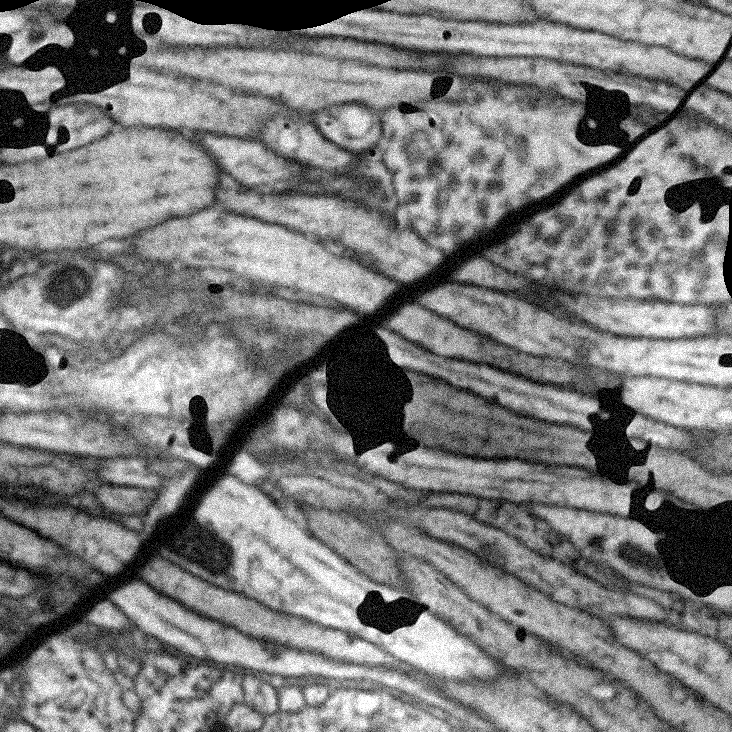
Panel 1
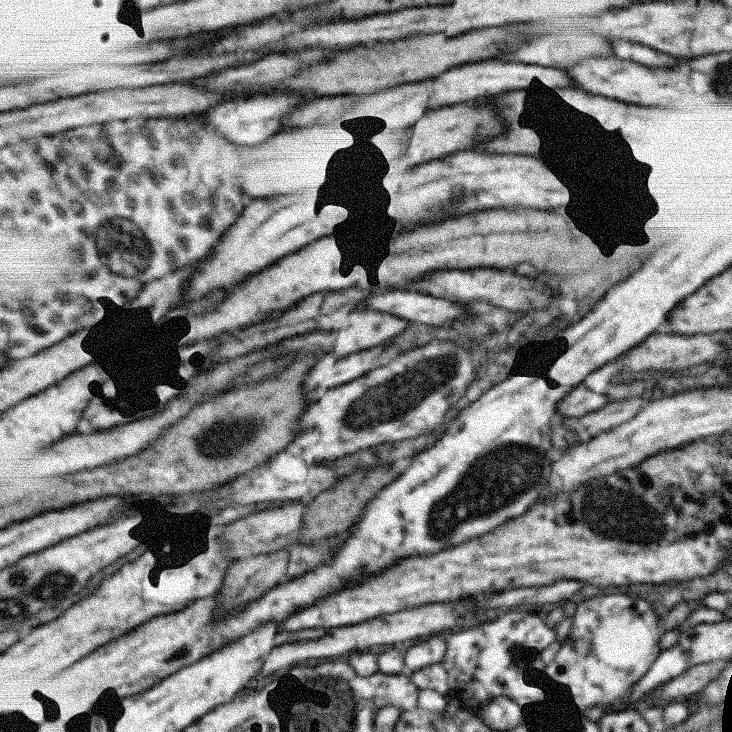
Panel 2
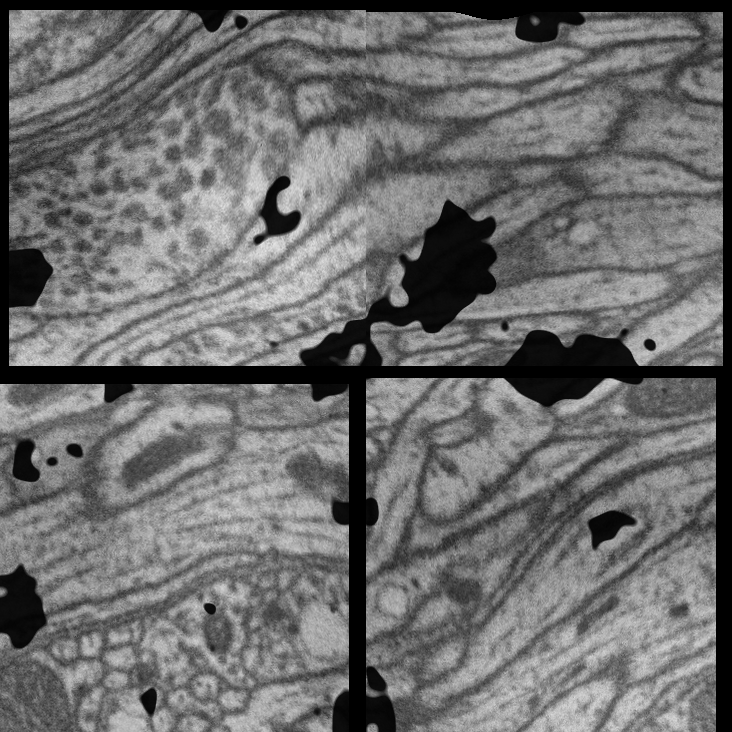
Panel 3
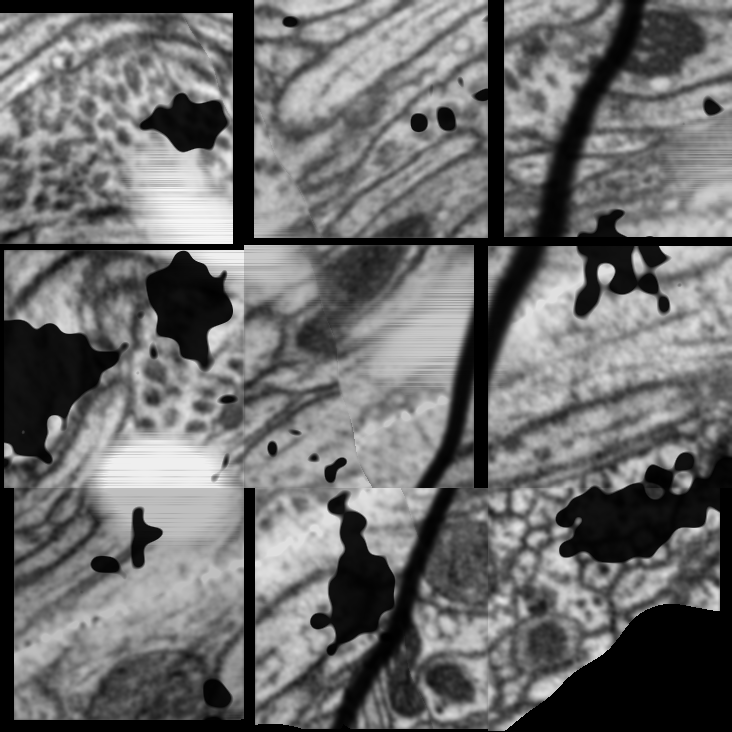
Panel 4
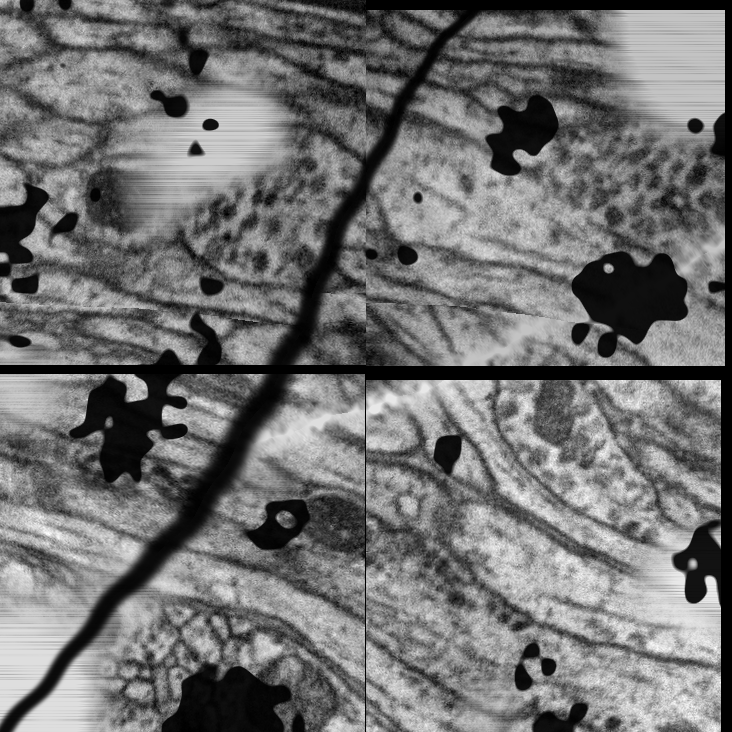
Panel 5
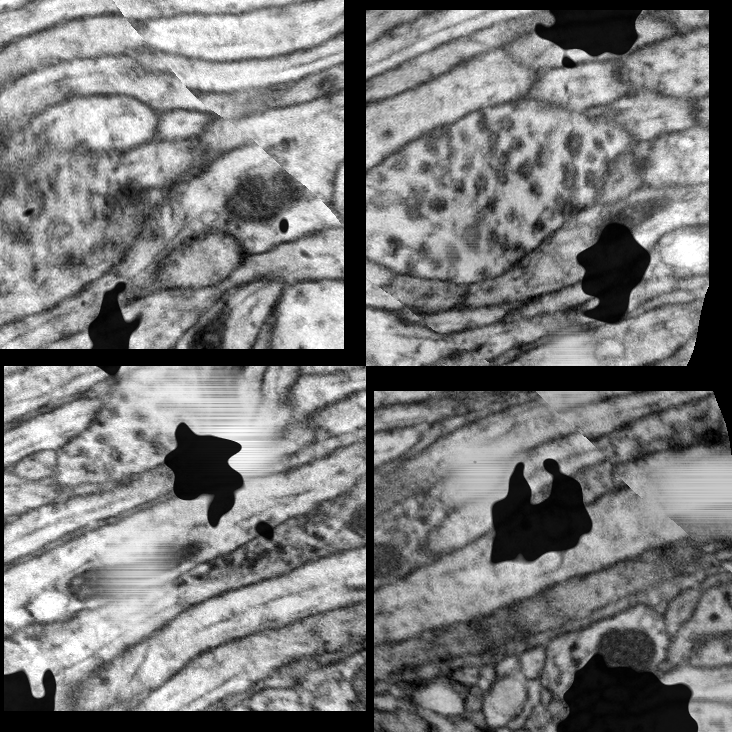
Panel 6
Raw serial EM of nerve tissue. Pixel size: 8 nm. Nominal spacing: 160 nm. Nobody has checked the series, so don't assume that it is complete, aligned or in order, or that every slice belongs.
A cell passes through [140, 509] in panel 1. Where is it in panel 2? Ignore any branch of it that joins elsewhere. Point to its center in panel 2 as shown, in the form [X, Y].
[614, 414]

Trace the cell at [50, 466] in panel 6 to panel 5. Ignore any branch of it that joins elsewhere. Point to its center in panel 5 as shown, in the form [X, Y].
[677, 508]

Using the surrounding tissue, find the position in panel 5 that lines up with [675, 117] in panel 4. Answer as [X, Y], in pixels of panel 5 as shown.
[129, 284]

